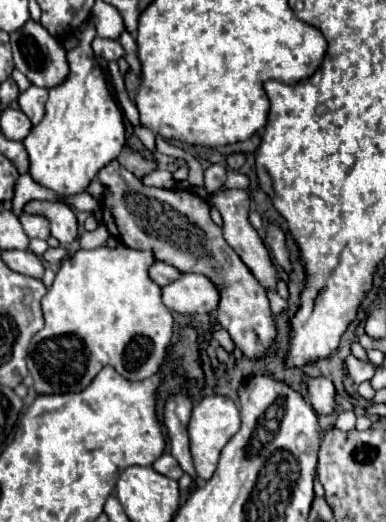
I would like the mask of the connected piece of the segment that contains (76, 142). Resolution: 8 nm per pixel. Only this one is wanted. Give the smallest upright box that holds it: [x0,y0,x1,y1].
[24,20,126,196]

